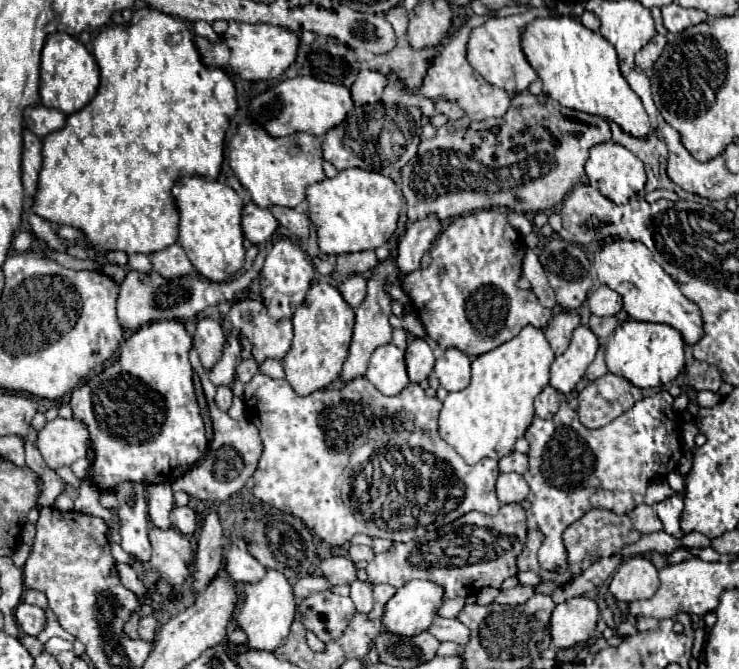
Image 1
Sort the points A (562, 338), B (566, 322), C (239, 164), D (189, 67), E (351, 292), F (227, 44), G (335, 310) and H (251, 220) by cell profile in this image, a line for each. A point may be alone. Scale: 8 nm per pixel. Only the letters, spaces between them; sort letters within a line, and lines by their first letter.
A B
C
D
E
F
G
H

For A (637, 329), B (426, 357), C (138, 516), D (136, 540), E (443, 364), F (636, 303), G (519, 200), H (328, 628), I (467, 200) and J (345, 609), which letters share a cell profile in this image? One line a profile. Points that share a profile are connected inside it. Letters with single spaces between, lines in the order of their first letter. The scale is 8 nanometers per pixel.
A
B
C D
E
F
G I
H J

